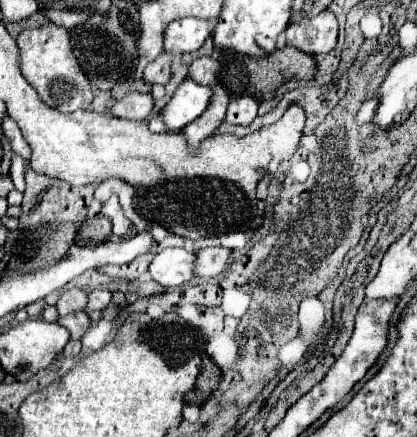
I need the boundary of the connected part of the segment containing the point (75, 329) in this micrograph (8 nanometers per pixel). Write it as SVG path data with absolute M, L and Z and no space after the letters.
M79 311L79 313L73 313L73 315L61 317L61 319L59 319L59 323L61 323L61 325L65 325L65 327L69 329L71 337L73 337L73 339L77 339L77 341L81 341L83 333L85 333L85 331L89 329L89 325L91 325L89 315L87 315L85 311Z

